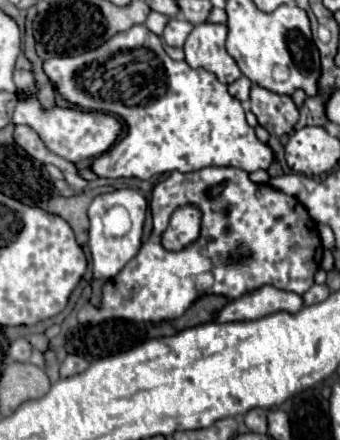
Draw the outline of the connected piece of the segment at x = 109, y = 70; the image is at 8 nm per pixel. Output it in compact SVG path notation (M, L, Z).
M134 25L124 33L116 33L104 45L76 55L76 57L52 57L44 61L44 73L70 105L84 111L102 111L116 115L126 123L126 133L106 153L98 155L90 169L104 179L136 177L150 179L168 171L198 171L204 167L240 167L248 173L268 169L272 163L272 151L260 143L254 129L246 123L244 109L236 97L232 97L224 83L204 69L192 69L186 61L174 61L166 55L158 35L144 25Z

